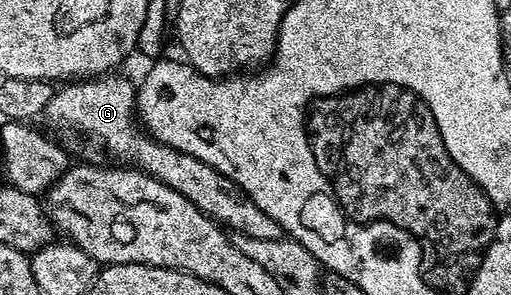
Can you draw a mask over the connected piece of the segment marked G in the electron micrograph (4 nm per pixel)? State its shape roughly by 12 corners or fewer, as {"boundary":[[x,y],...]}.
{"boundary":[[117,76],[62,85],[44,117],[98,138],[222,227],[282,237],[234,182],[156,142]]}

